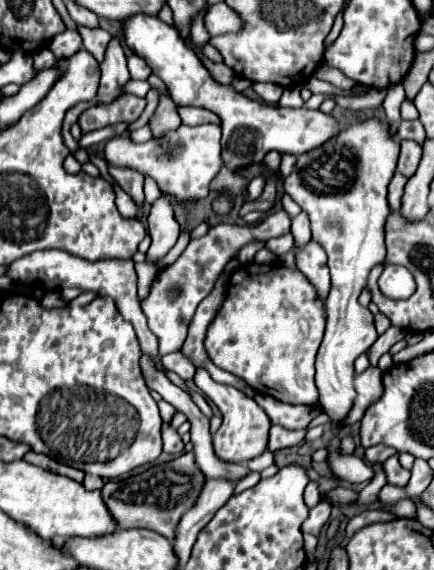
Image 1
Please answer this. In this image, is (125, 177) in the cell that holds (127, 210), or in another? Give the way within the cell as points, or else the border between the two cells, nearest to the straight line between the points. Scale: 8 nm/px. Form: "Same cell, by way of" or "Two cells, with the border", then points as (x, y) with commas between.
Two cells, with the border (118, 184), (136, 203), (136, 218)

